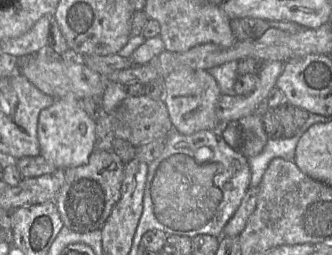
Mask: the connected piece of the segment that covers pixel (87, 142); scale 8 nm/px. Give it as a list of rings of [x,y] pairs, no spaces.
[[[59,98],[44,108],[38,117],[37,135],[40,155],[59,171],[86,164],[95,150],[96,121],[82,108],[77,98]]]

